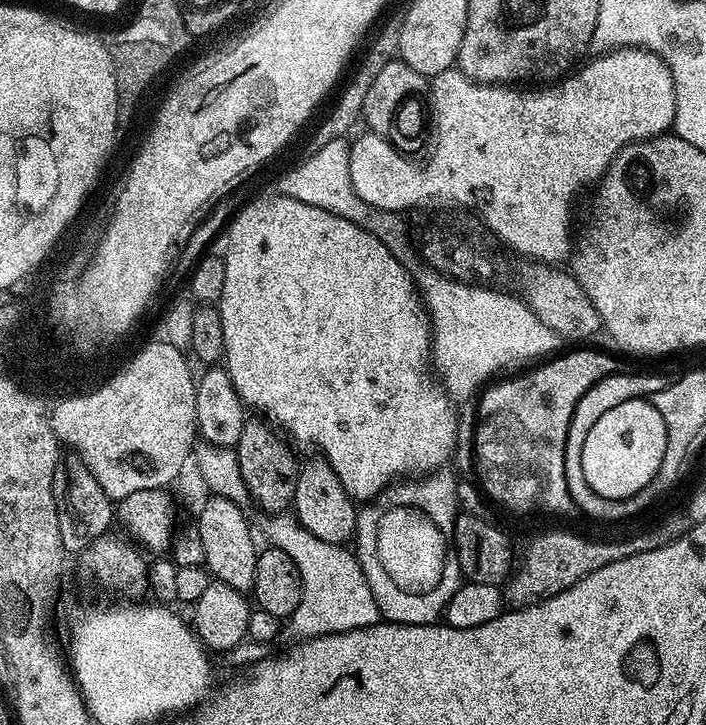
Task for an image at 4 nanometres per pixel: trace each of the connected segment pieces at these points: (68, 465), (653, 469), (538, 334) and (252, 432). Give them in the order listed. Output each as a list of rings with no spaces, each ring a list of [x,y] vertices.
[[[75,454],[65,455],[56,463],[54,470],[54,502],[58,510],[58,534],[62,537],[65,553],[79,554],[94,541],[105,535],[114,524],[114,502],[102,490],[99,482],[84,461]]]
[[[635,398],[609,408],[590,429],[582,449],[582,469],[592,490],[604,499],[638,494],[656,474],[667,454],[667,428],[651,399]]]
[[[417,271],[414,279],[432,321],[432,366],[435,375],[442,381],[444,391],[453,401],[468,400],[472,395],[473,399],[493,379],[491,376],[495,372],[512,368],[515,364],[527,365],[551,357],[556,352],[555,348],[562,344],[562,337],[550,330],[550,326],[546,326],[546,322],[542,322],[542,318],[538,318],[519,295],[494,292],[488,288],[490,286],[475,286],[470,282],[453,280],[442,272],[427,271]]]
[[[260,418],[245,419],[242,438],[238,438],[234,451],[240,477],[246,486],[251,503],[256,503],[264,514],[287,513],[294,498],[298,471],[298,459],[296,460],[295,456],[297,453]]]

